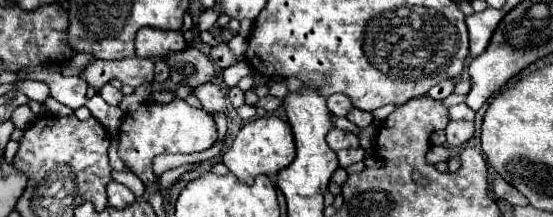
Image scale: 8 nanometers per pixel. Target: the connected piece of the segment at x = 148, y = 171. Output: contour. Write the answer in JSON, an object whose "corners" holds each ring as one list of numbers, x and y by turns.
{"corners":[[173,99,169,103,143,103,139,109,127,113,123,117,121,129,119,129,119,153,123,157,123,161,131,167,131,171,145,183,151,185,157,179,153,177,153,169,151,169,151,161,155,155,161,153,197,153,197,151,205,151,209,149,217,139,217,127,215,121,209,113,203,113,203,109,195,109,191,105,187,105,183,99]]}

